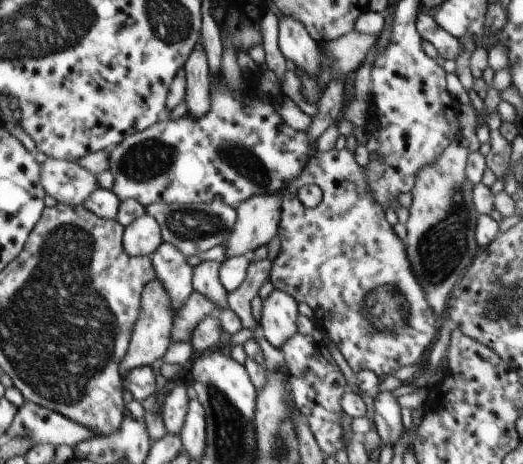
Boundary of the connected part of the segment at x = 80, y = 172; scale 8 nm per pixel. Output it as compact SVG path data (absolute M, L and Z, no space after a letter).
M47 158L41 175L45 191L64 204L82 204L98 187L96 175L79 165Z

